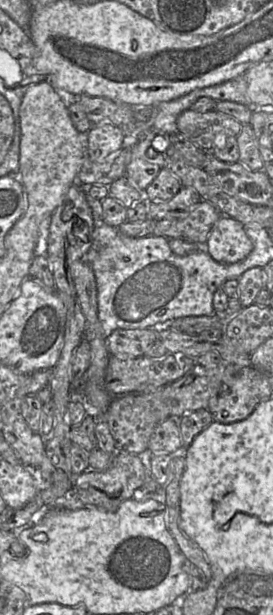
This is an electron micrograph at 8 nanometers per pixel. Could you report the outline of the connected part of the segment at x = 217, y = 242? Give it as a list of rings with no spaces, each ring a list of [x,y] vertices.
[[[221,215],[203,248],[217,262],[232,264],[245,259],[253,249],[243,224]]]

